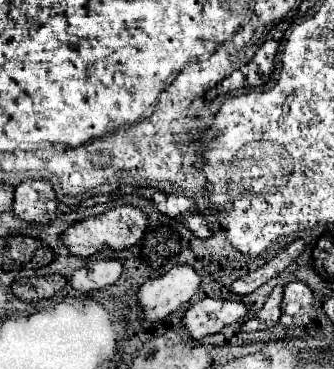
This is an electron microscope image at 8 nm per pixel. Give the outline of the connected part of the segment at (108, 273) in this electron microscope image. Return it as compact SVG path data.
M96 260L86 268L78 268L72 274L72 288L78 292L100 290L114 284L122 274L122 264L118 260Z

